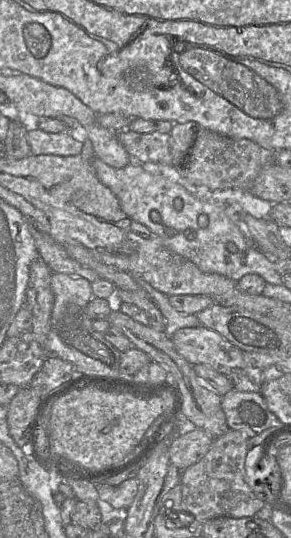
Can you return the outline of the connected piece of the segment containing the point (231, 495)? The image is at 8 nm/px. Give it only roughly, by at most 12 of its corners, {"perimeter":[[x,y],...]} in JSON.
{"perimeter":[[229,429],[181,472],[200,522],[252,517],[267,503],[245,482],[248,436]]}

